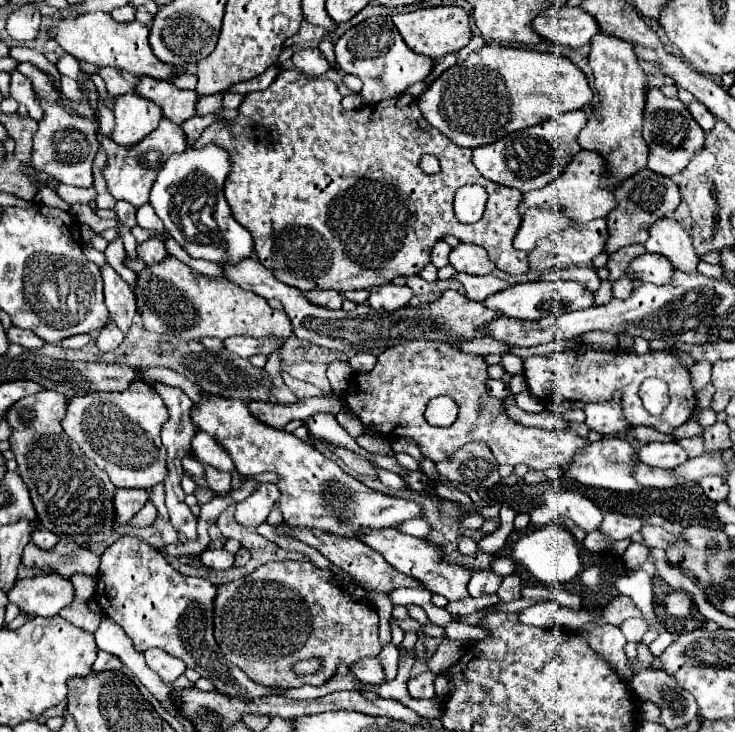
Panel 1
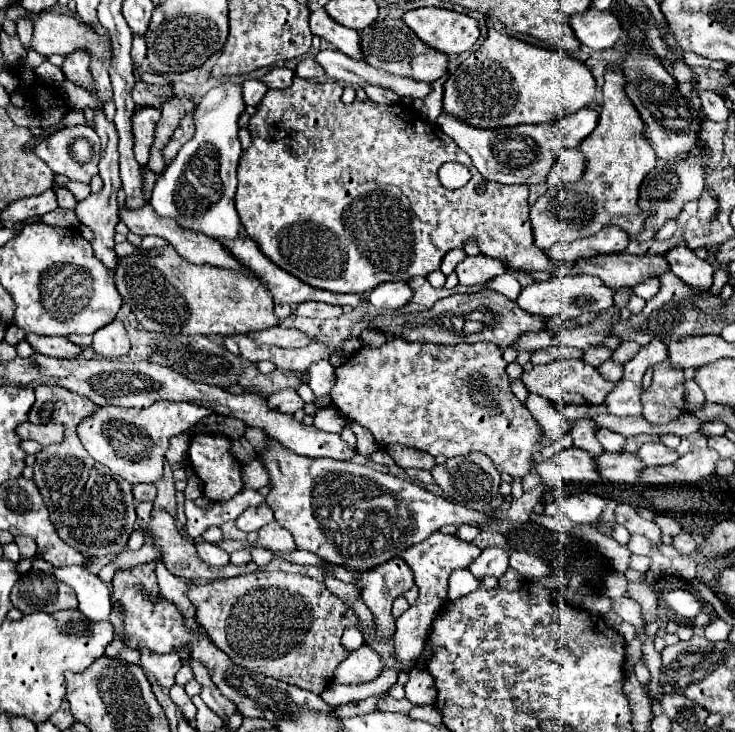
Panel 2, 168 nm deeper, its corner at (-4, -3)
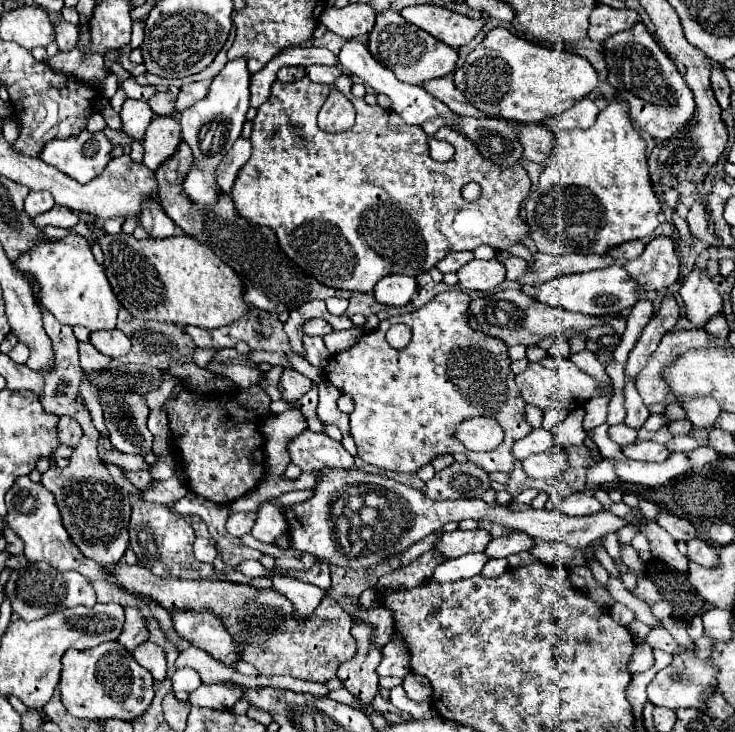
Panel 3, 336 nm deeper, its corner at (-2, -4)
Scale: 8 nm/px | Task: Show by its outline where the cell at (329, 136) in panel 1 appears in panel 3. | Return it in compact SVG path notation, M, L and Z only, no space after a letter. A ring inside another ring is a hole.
M341 75L335 81L335 87L357 111L355 125L343 133L325 133L317 127L317 113L329 95L327 85L313 83L309 77L295 83L275 81L271 85L271 97L257 109L251 133L253 151L263 149L265 153L251 155L239 171L231 193L237 201L237 211L247 221L271 227L287 257L323 285L359 293L373 291L377 281L391 273L417 277L435 267L451 251L473 251L479 245L505 251L509 245L523 241L527 225L519 221L519 211L531 189L531 179L521 165L513 165L511 169L491 165L491 161L479 157L469 139L449 127L439 129L435 139L451 143L455 155L447 163L433 161L429 155L429 137L421 127L407 125L391 109L385 111L379 105L365 103L365 99L357 99L351 93L351 85L349 75ZM471 181L481 185L481 195L475 201L465 201L461 189Z

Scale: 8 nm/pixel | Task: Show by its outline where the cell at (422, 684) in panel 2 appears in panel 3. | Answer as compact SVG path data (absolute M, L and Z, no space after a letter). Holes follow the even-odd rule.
M409 673L409 675L403 679L401 687L405 689L407 697L409 697L411 701L417 701L417 703L421 703L421 701L429 701L431 695L433 695L433 689L431 689L429 681L427 681L425 677L415 675L415 673Z

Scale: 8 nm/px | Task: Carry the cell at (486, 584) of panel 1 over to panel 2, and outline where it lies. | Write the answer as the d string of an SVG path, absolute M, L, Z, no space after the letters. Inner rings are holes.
M487 548L481 552L481 556L469 566L469 570L473 572L473 576L477 578L485 578L485 576L493 576L493 578L501 578L509 564L509 554L505 550L499 548Z

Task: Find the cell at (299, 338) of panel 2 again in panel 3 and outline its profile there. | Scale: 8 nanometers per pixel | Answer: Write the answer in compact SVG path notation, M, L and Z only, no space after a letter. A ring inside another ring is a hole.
M319 317L319 319L309 319L307 323L305 323L305 327L303 327L303 333L305 335L319 335L319 337L323 337L323 335L327 335L327 333L331 333L333 331L333 327L323 319L323 317Z

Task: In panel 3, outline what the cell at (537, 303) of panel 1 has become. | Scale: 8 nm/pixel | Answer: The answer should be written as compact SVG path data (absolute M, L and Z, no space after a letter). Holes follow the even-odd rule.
M609 265L607 269L595 269L587 273L563 275L539 285L539 293L535 295L541 303L565 307L569 311L579 311L587 315L611 315L611 313L627 313L639 301L653 301L655 291L645 291L625 269L623 265Z

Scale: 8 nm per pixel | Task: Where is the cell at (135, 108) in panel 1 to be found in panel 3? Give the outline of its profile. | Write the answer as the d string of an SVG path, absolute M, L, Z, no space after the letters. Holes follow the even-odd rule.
M155 115L145 133L143 163L151 171L159 169L159 165L163 165L163 161L167 161L167 157L173 157L175 149L179 149L179 143L181 143L179 121L175 121L173 117Z

